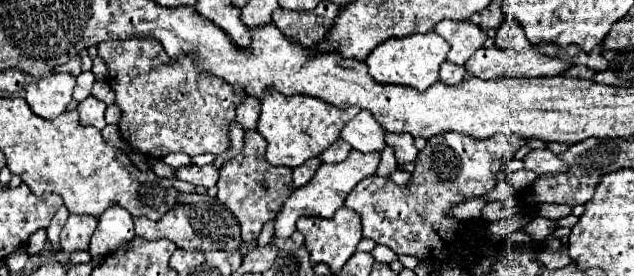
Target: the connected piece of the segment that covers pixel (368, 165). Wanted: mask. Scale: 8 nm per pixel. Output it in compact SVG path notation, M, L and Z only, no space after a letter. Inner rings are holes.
M352 150L348 154L346 160L338 162L338 164L322 164L316 174L312 176L312 180L294 190L290 194L290 198L284 202L280 214L276 216L276 236L280 238L288 238L296 228L296 222L300 216L318 216L318 218L332 218L334 212L344 206L344 198L350 194L350 190L360 182L364 180L366 176L372 176L376 172L380 164L380 152L358 152L358 150Z

